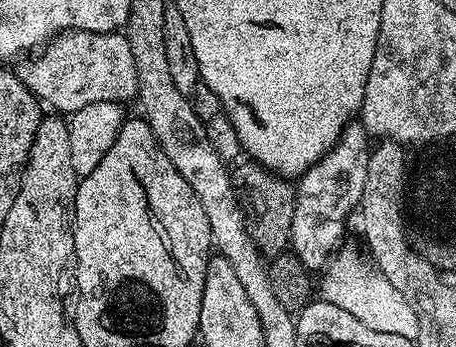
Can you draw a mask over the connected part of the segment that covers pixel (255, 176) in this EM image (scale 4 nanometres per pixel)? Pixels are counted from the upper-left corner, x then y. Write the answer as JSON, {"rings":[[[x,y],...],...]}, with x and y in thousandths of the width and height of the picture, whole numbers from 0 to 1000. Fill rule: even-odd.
{"rings":[[[529,461],[509,481],[511,550],[537,617],[537,651],[550,692],[575,738],[627,729],[638,700],[638,634],[647,625],[651,553],[640,522],[592,501],[581,481],[553,461]],[[537,464],[537,467],[533,467]]]}

